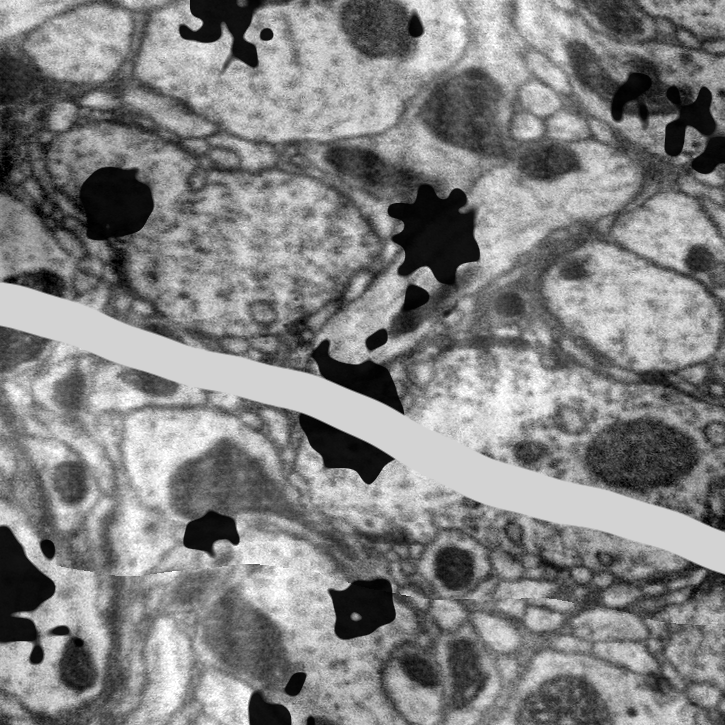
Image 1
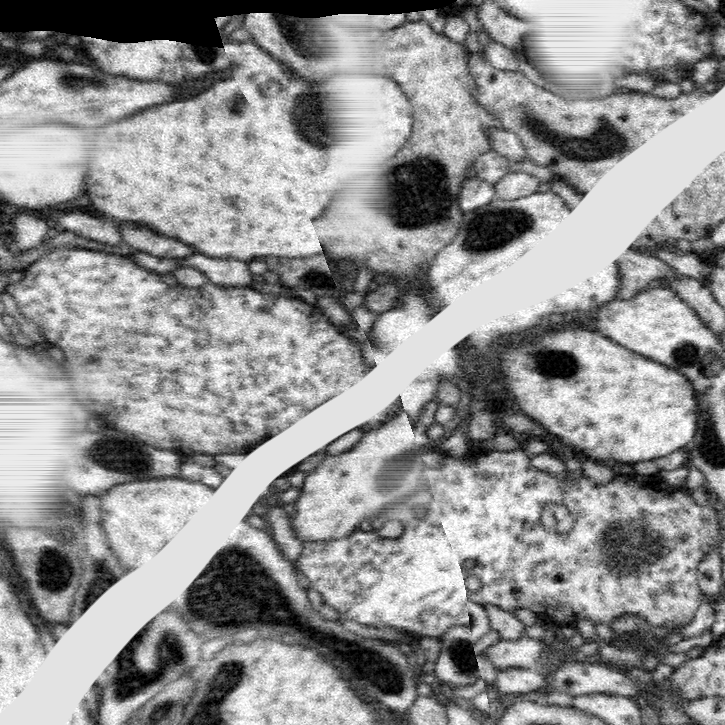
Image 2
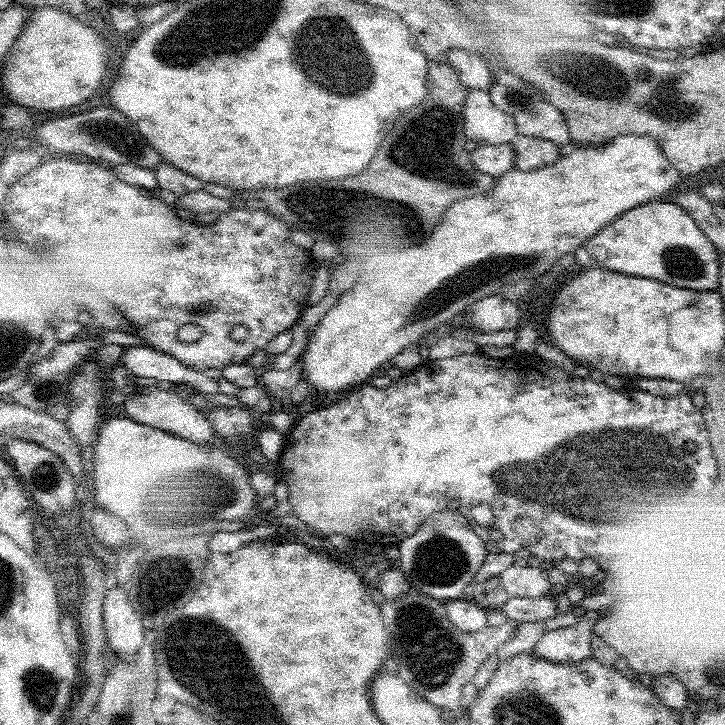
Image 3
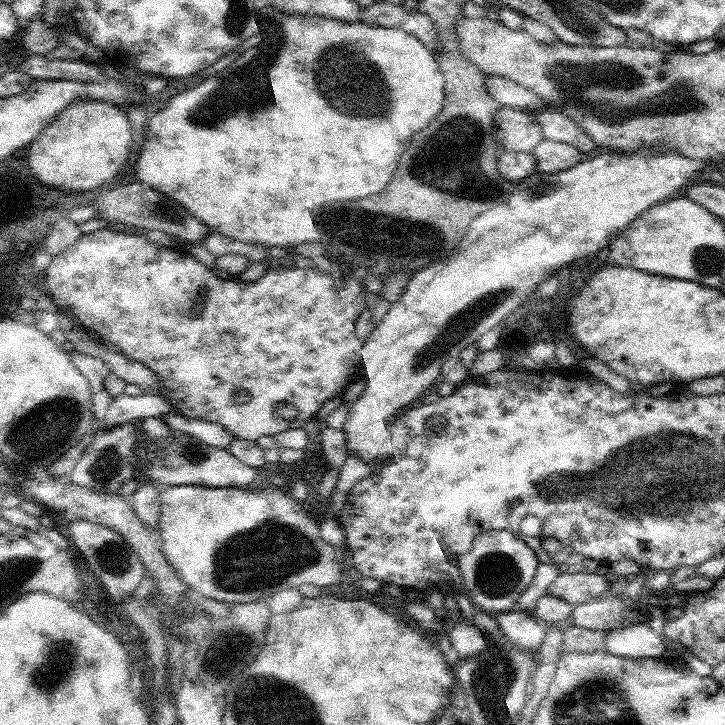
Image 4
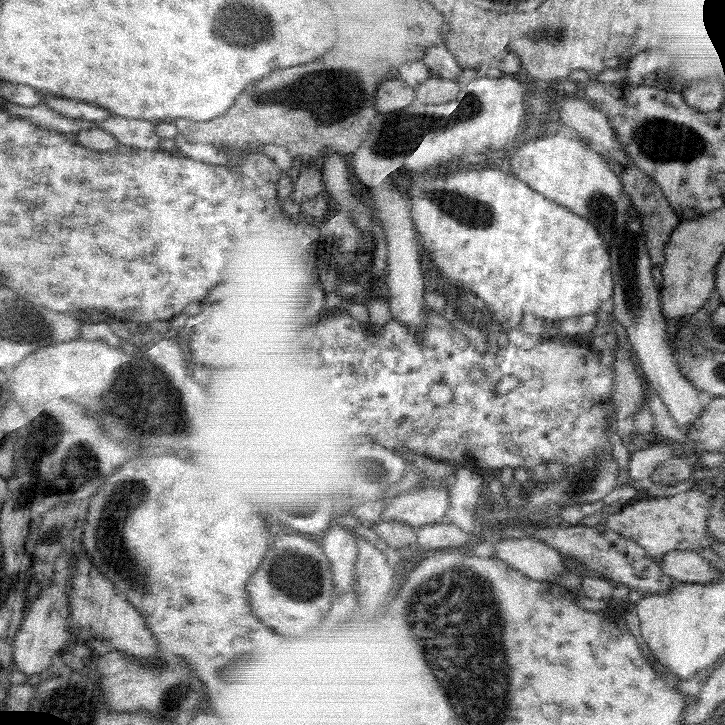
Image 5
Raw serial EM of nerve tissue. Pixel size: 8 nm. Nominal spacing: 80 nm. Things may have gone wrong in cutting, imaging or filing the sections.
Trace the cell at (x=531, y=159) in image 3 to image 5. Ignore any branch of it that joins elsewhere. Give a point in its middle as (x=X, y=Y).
(x=435, y=91)

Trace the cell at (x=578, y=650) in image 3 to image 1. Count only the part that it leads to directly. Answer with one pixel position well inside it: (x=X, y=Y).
(x=634, y=657)

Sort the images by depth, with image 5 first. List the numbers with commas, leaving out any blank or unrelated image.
5, 2, 1, 4, 3

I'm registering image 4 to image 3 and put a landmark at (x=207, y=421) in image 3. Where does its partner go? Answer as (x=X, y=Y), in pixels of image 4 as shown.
(x=268, y=484)

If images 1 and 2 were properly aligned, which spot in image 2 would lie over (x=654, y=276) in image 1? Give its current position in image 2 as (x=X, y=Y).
(x=646, y=369)

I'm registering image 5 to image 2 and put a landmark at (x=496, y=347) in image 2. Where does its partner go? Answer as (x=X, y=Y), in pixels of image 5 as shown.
(x=420, y=200)

